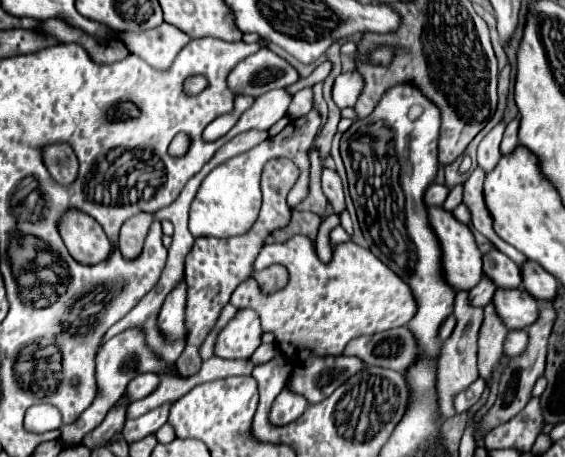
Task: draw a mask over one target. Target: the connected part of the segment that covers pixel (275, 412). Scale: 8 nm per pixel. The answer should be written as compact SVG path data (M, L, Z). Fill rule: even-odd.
M283 389L277 395L277 399L273 401L273 405L271 405L269 423L271 425L287 425L287 423L293 423L295 419L299 419L303 415L305 407L307 407L307 401L301 395L295 395L295 393Z

